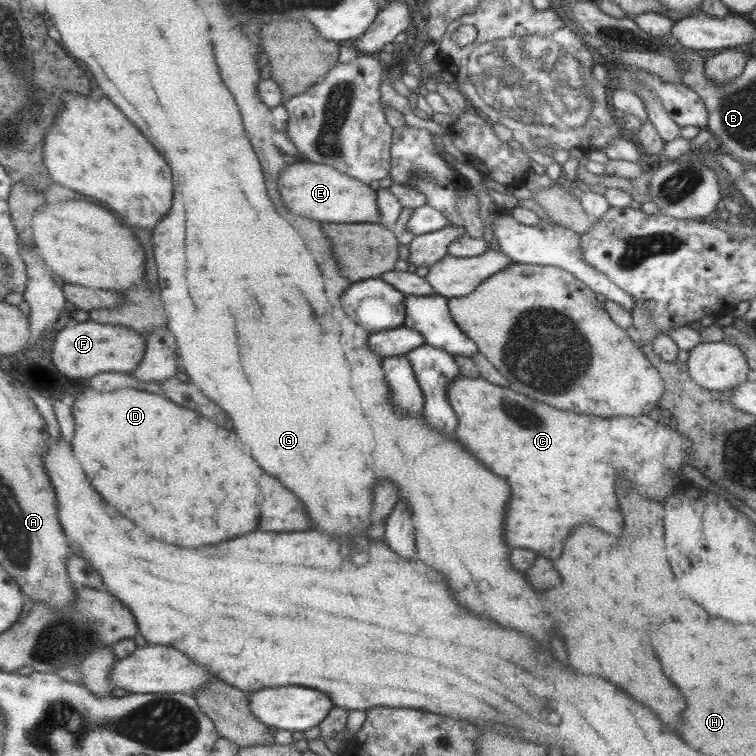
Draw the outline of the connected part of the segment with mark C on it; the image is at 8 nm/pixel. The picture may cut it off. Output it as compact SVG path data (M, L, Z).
M463 375L456 376L446 388L446 397L449 406L453 409L455 416L457 417L458 426L454 430L452 437L460 442L460 446L465 446L469 450L469 454L473 454L489 472L497 474L499 478L507 478L507 484L509 484L509 490L511 490L511 496L509 496L509 504L507 504L507 516L503 518L505 526L503 526L503 538L505 538L505 544L511 546L511 548L523 548L526 550L535 550L539 556L545 556L545 558L557 558L561 554L561 542L563 538L567 536L567 532L577 526L577 524L583 524L587 520L587 524L591 526L597 526L597 528L603 528L603 532L611 534L611 536L619 536L621 528L623 528L623 520L621 520L621 514L619 514L619 506L617 506L617 500L615 500L615 494L613 494L613 472L617 468L617 472L623 472L621 476L627 476L633 484L633 488L639 492L639 494L645 494L653 500L659 500L659 502L665 502L665 498L673 496L673 491L677 484L681 481L679 477L679 465L686 463L686 454L690 453L690 441L688 438L679 434L676 430L661 425L658 421L647 417L647 415L635 415L626 417L594 417L593 415L584 415L577 413L570 413L569 411L555 409L554 406L546 405L539 402L534 398L519 394L509 387L502 387L495 383L489 382L487 379L481 377L464 377Z

